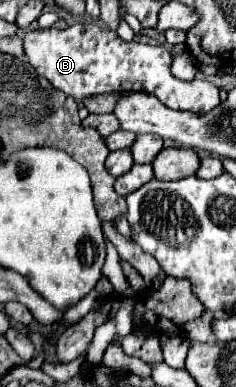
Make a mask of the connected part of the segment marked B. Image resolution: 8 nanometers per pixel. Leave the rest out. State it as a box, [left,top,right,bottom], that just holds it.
[24,23,220,115]

